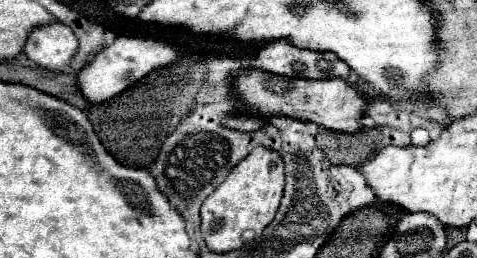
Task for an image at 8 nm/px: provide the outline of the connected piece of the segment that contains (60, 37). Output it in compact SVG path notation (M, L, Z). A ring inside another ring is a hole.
M62 22L38 26L28 36L24 54L40 68L50 72L64 72L78 54L78 38Z

